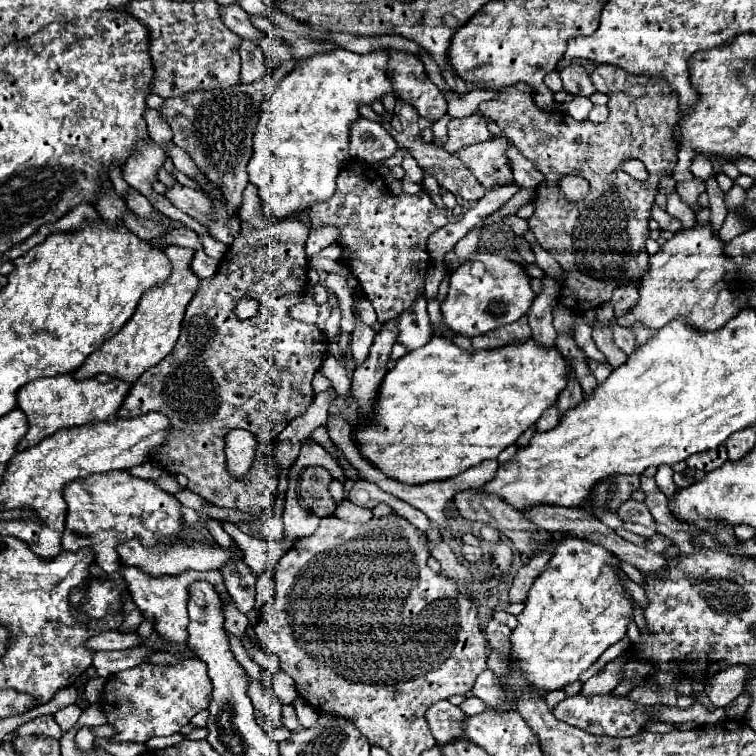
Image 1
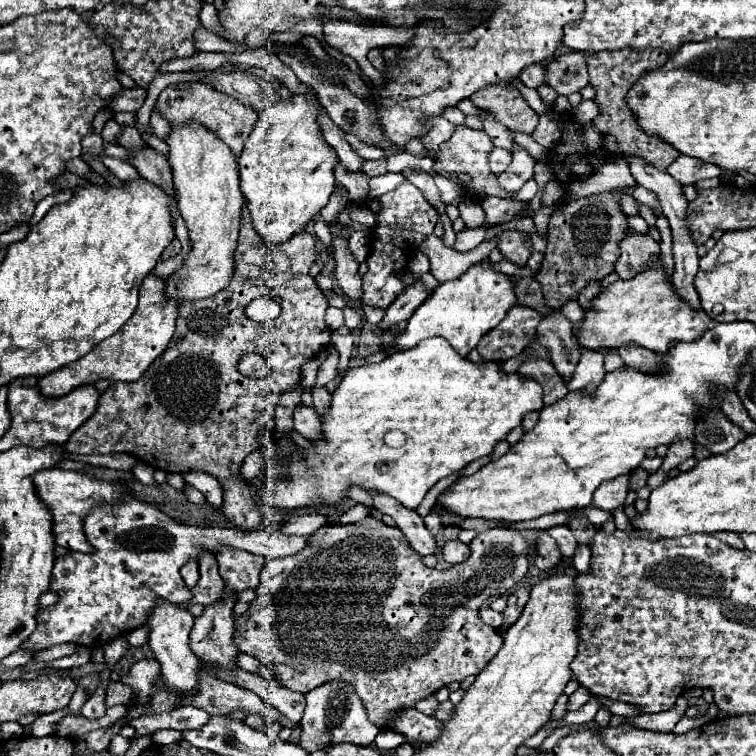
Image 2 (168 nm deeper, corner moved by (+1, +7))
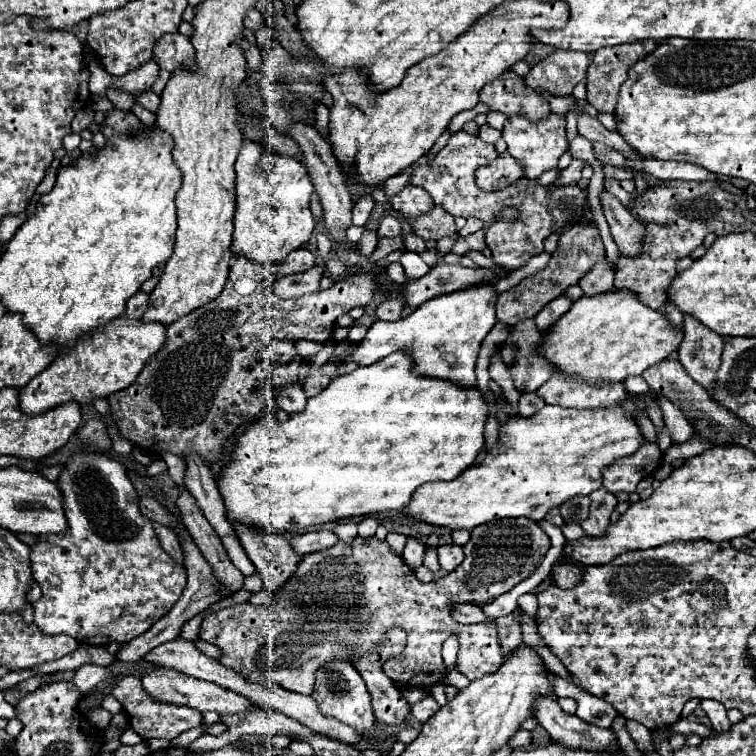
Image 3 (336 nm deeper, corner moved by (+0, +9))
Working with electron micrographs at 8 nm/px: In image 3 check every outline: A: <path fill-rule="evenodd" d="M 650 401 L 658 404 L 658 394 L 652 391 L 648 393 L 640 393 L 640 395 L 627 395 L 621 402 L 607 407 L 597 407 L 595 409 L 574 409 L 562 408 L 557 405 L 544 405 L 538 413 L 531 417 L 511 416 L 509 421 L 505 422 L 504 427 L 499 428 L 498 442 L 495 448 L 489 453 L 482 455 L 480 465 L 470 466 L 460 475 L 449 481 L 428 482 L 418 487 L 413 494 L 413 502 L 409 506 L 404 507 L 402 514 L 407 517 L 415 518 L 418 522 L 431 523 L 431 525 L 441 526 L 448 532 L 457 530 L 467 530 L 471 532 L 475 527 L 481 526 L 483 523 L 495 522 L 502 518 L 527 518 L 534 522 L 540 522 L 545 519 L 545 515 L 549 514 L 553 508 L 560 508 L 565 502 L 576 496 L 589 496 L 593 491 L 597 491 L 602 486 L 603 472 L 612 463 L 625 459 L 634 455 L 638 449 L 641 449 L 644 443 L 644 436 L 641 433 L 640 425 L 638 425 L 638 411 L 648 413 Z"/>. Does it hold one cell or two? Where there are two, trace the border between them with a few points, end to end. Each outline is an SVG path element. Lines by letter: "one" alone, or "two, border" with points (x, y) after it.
A: one

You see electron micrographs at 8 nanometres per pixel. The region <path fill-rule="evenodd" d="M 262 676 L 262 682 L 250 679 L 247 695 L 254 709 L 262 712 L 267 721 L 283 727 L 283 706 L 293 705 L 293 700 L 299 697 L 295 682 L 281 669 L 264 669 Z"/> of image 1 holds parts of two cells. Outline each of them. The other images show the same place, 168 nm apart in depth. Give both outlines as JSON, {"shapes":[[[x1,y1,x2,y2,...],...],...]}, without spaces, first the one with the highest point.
{"shapes":[[[264,669,262,676,262,682,273,691,282,704,293,705,293,700,299,697,294,680,283,670]],[[250,679,250,685,247,687,247,695,254,705,254,709,264,714,267,721,270,721,275,727,283,727,283,706,273,691,266,687,265,683]]]}

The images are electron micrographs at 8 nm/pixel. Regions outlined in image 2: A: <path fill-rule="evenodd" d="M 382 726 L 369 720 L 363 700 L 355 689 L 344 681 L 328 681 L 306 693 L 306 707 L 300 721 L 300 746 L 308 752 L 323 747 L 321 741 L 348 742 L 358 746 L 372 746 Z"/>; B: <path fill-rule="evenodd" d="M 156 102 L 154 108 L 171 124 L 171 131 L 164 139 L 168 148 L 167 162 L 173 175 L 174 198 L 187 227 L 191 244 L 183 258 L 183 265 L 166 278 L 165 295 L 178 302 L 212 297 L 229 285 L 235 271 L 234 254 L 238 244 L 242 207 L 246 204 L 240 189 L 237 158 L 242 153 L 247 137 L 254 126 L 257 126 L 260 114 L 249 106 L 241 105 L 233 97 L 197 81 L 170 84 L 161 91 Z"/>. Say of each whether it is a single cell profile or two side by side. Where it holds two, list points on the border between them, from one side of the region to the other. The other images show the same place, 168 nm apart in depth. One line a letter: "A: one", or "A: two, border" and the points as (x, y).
A: one
B: two, border (171, 126), (188, 121), (203, 124), (227, 145), (236, 158)

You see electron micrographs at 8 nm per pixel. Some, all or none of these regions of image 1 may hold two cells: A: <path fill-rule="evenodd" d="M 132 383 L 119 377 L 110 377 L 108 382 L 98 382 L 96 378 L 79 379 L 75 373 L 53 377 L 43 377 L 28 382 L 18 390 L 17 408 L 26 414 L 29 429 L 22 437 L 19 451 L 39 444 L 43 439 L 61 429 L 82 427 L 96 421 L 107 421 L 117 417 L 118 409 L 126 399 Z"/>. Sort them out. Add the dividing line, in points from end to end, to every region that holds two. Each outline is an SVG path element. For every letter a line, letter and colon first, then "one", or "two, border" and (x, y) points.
A: one

